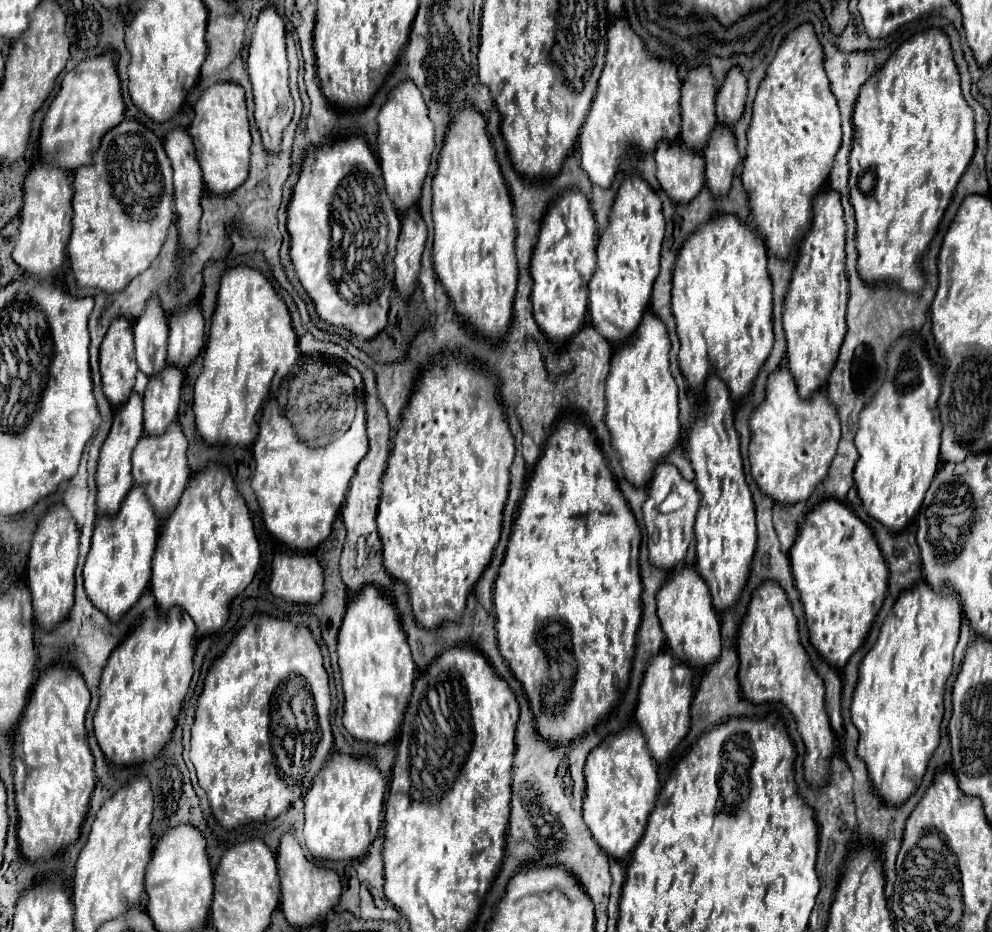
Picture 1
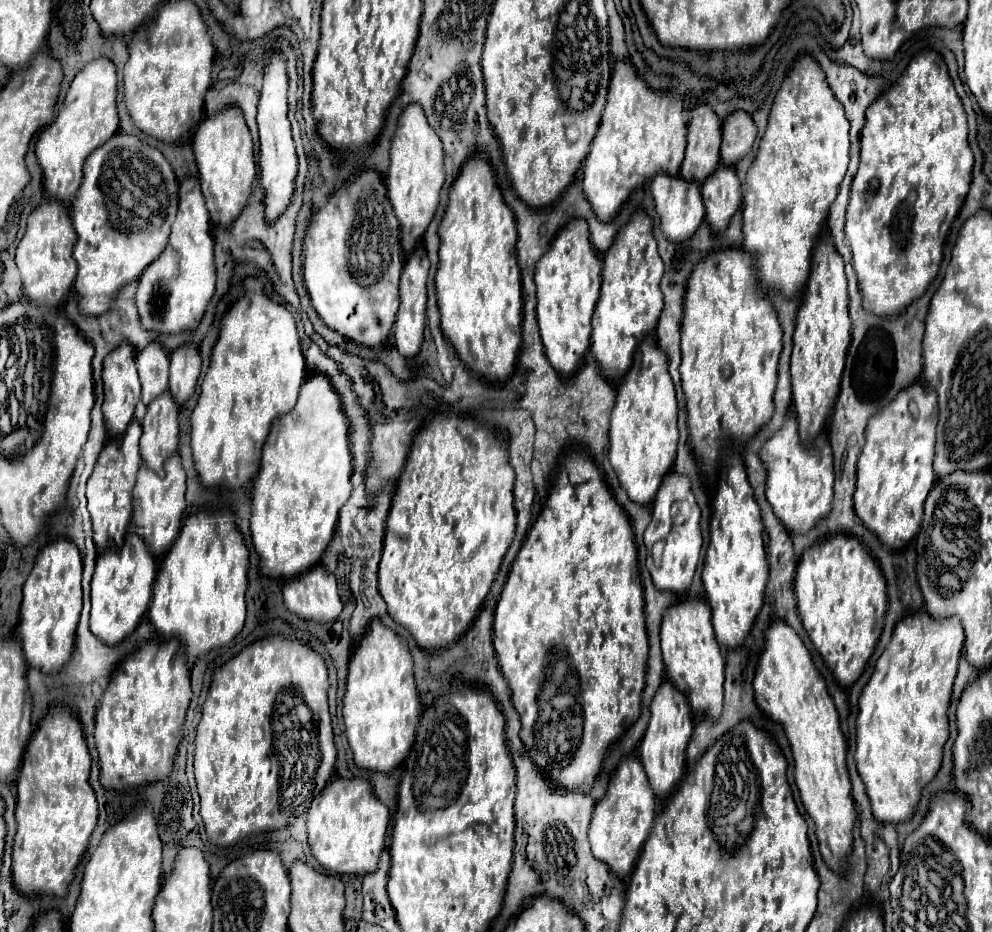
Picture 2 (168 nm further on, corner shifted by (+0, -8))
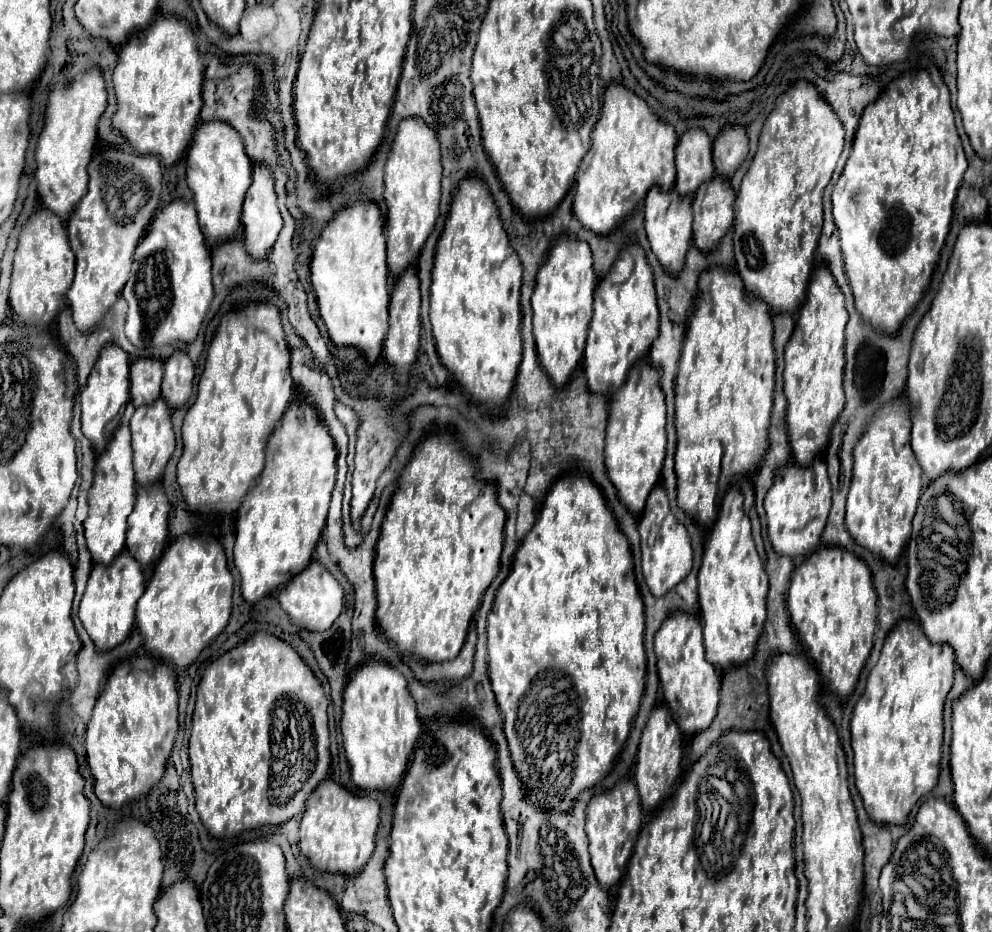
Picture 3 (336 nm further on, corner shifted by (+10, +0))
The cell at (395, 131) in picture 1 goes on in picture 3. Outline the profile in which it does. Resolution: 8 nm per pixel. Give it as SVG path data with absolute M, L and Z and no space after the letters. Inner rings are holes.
M404 118L398 126L396 138L392 142L392 148L388 152L386 168L384 168L384 202L388 206L386 214L386 238L388 238L388 268L394 276L402 274L406 266L414 264L420 256L420 250L432 232L436 218L438 218L438 204L440 204L440 180L442 180L442 158L440 158L440 142L432 128L424 124L424 120L418 118Z

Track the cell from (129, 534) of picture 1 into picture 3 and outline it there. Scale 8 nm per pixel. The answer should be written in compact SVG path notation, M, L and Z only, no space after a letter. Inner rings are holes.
M122 550L120 556L116 556L114 562L108 566L94 564L86 584L86 592L80 602L78 618L98 650L112 650L114 646L126 640L126 636L132 632L134 610L142 592L144 592L142 566L140 562L132 560L132 556L126 550Z

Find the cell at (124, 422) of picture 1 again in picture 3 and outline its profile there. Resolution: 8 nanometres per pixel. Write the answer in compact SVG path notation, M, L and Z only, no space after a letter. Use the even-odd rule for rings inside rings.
M120 426L104 452L98 454L94 466L94 480L88 492L88 518L84 522L86 544L92 552L92 560L100 564L110 564L114 556L124 548L126 538L126 518L132 512L132 504L136 498L136 482L132 476L132 448L130 448L130 432L128 426Z

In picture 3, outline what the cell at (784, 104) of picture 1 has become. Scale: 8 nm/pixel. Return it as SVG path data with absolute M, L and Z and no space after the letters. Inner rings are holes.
M800 80L796 82L790 90L786 90L782 96L778 96L770 116L764 122L764 128L760 132L758 138L758 150L754 154L754 160L748 168L748 172L742 178L742 186L736 198L736 218L734 218L734 254L736 254L736 270L746 286L746 290L760 298L762 302L766 302L770 306L770 310L774 312L798 312L798 306L804 302L806 296L806 286L808 286L808 278L812 272L812 264L814 264L814 250L818 246L818 238L820 238L820 224L822 224L822 192L828 186L832 172L836 168L836 162L842 154L842 146L844 146L844 126L840 124L840 118L836 116L836 112L832 112L832 108L828 108L830 104L824 100L824 96L818 92L818 88L812 82Z

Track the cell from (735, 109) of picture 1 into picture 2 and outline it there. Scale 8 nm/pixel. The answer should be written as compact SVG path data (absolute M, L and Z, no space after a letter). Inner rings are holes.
M734 112L726 118L722 128L722 164L736 166L754 146L756 140L756 124L752 122L748 112Z

